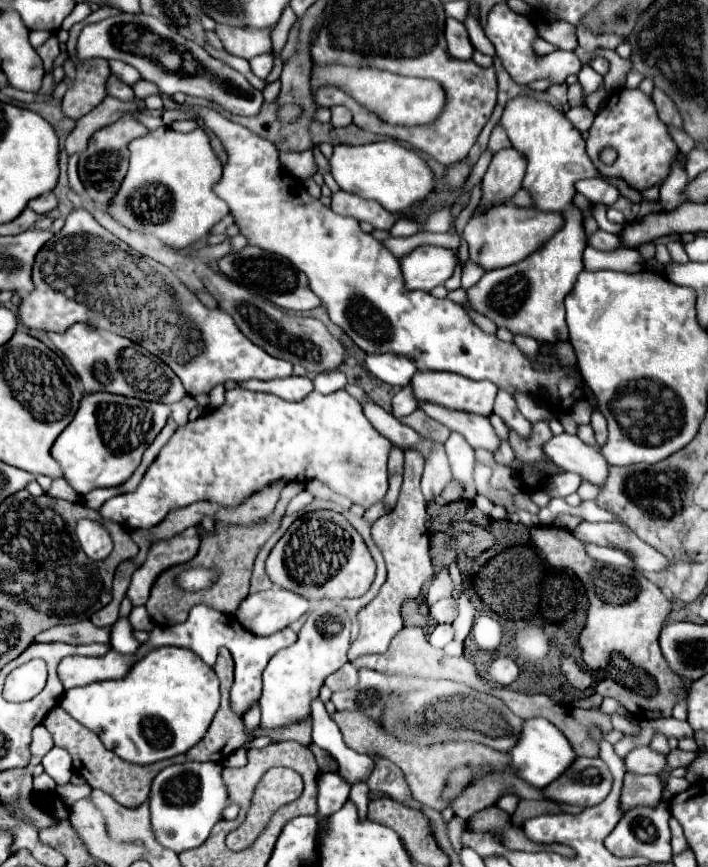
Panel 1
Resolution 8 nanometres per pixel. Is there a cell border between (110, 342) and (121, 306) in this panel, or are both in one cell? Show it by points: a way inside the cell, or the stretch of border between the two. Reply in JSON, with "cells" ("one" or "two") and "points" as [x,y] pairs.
{"cells":"two","points":[[57,333],[63,333],[76,323],[85,323],[93,328],[127,337],[138,343],[138,345],[142,345],[150,353],[157,355],[162,361]]}

